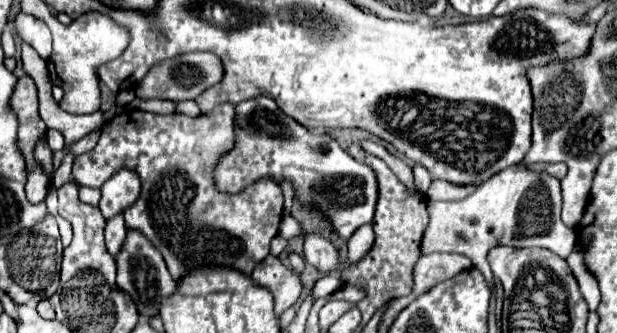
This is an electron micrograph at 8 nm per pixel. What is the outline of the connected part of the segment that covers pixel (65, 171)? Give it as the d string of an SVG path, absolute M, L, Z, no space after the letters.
M65 154L65 156L63 156L63 162L61 162L61 166L57 168L55 178L53 178L53 188L59 188L59 184L63 184L63 182L69 182L69 180L71 180L73 160L75 160L75 156L73 156L73 154Z

